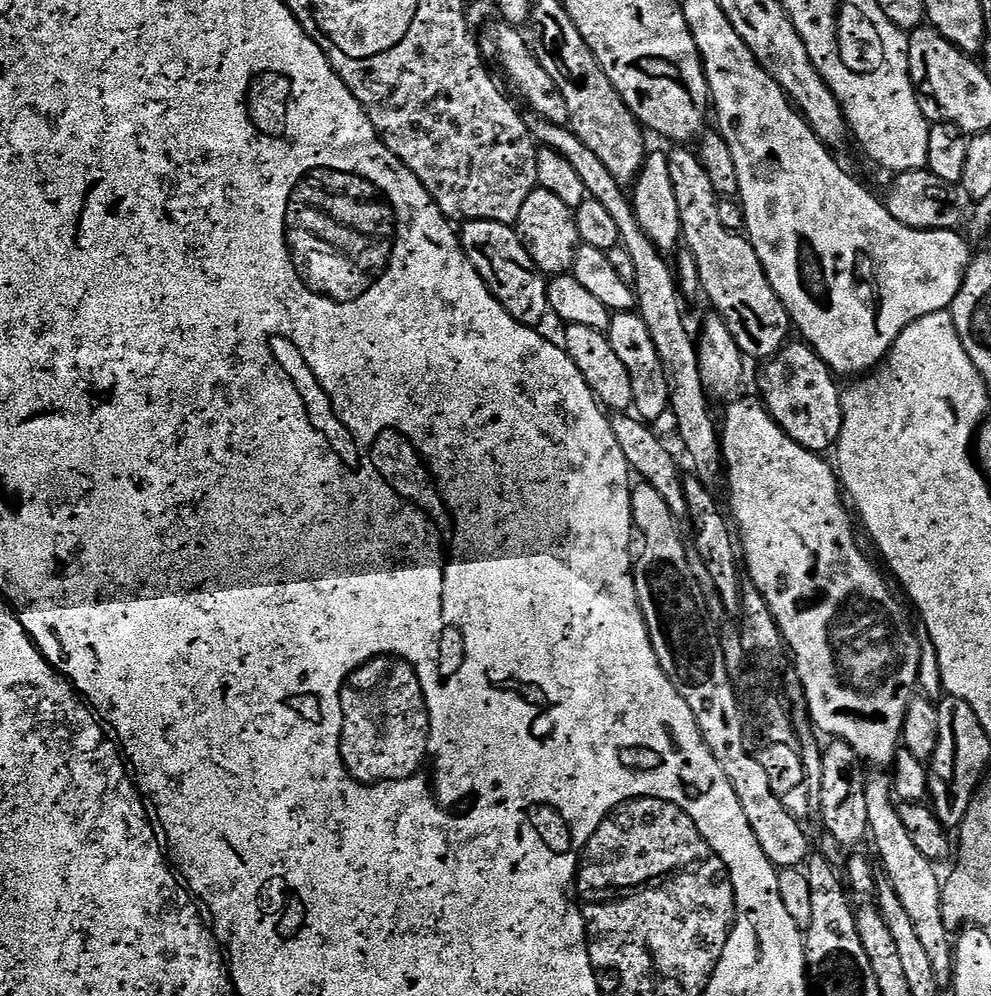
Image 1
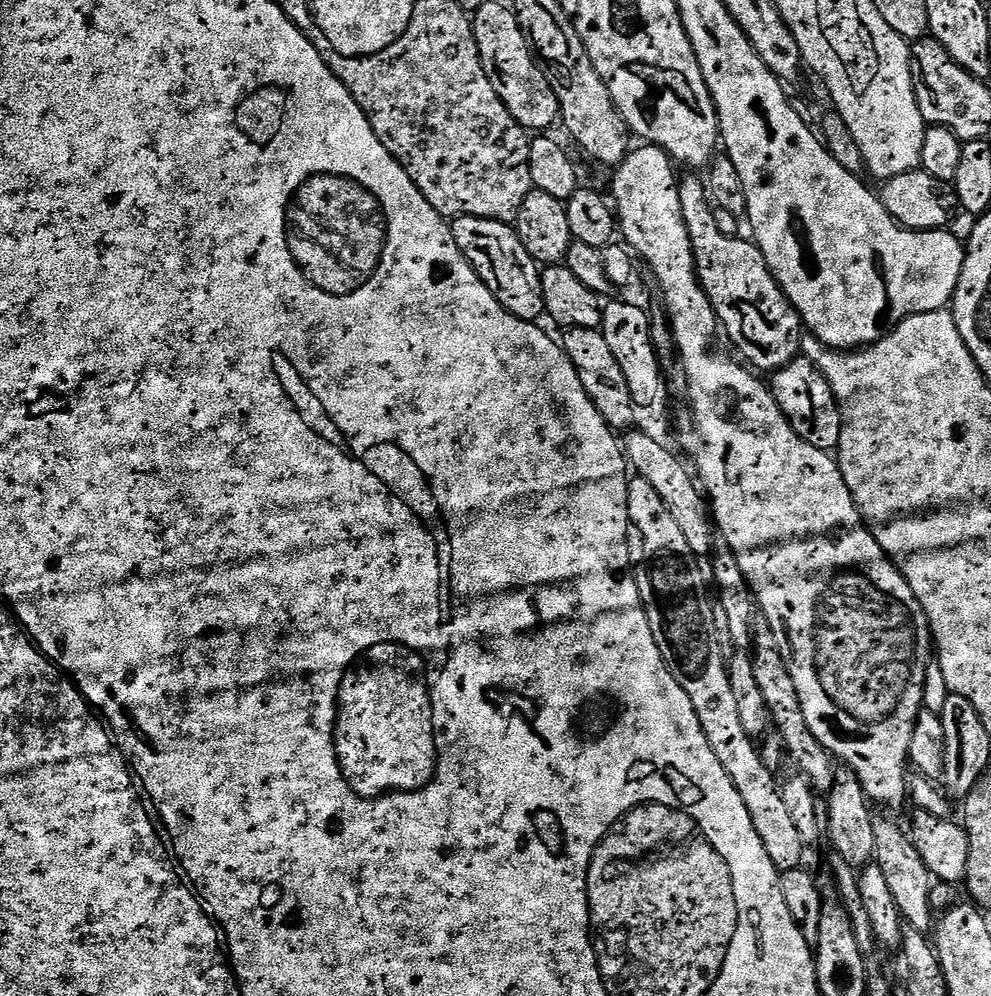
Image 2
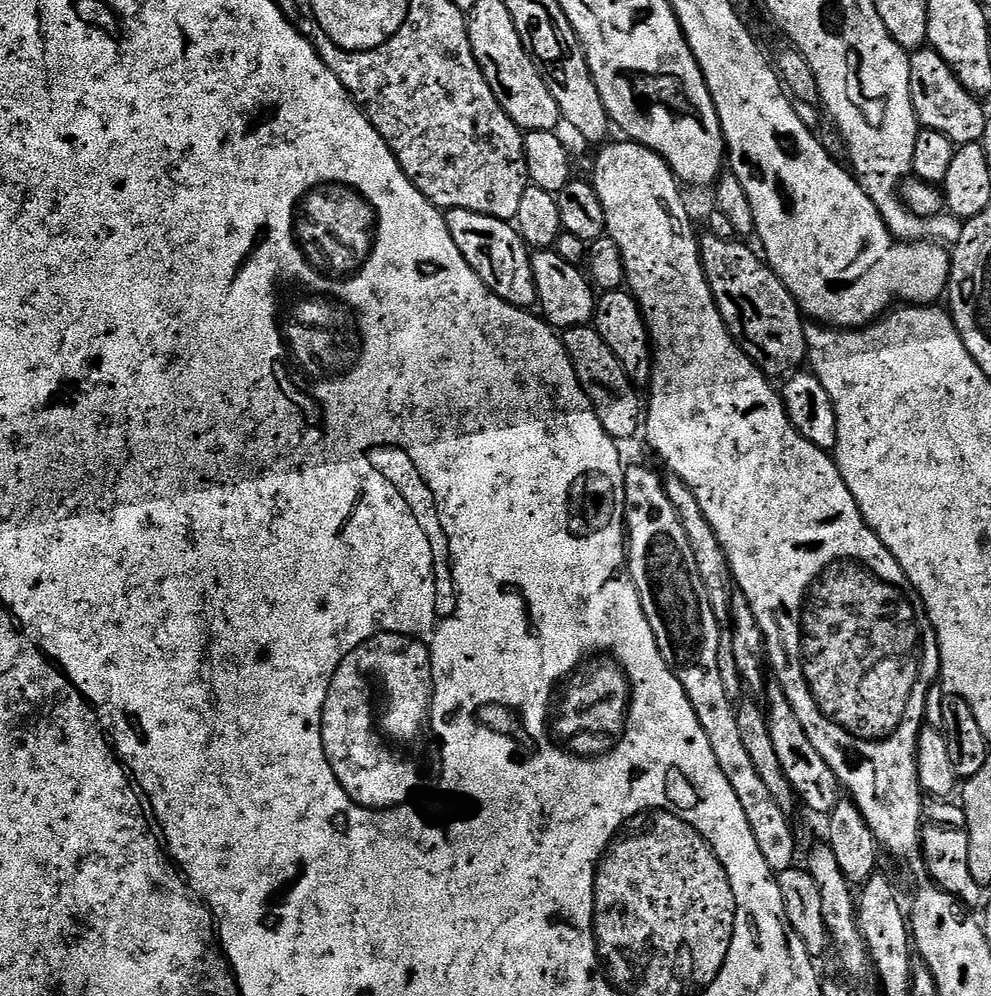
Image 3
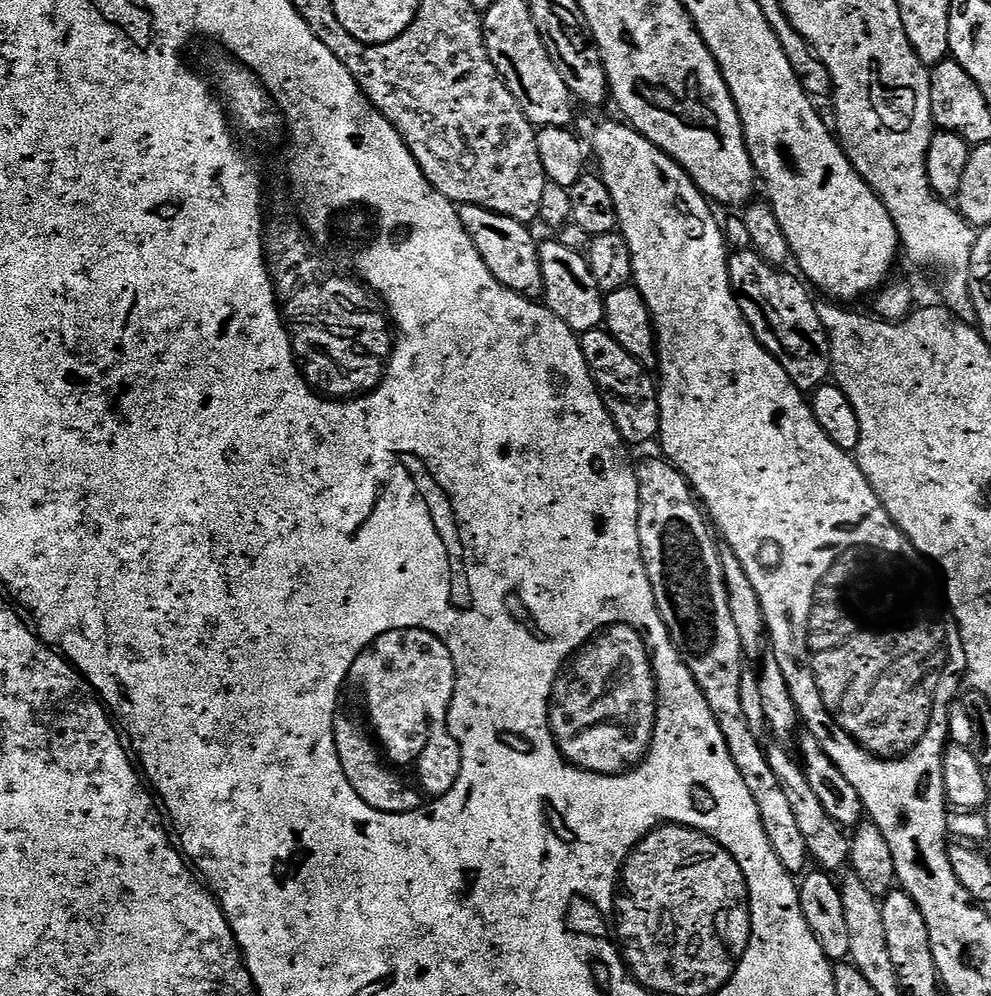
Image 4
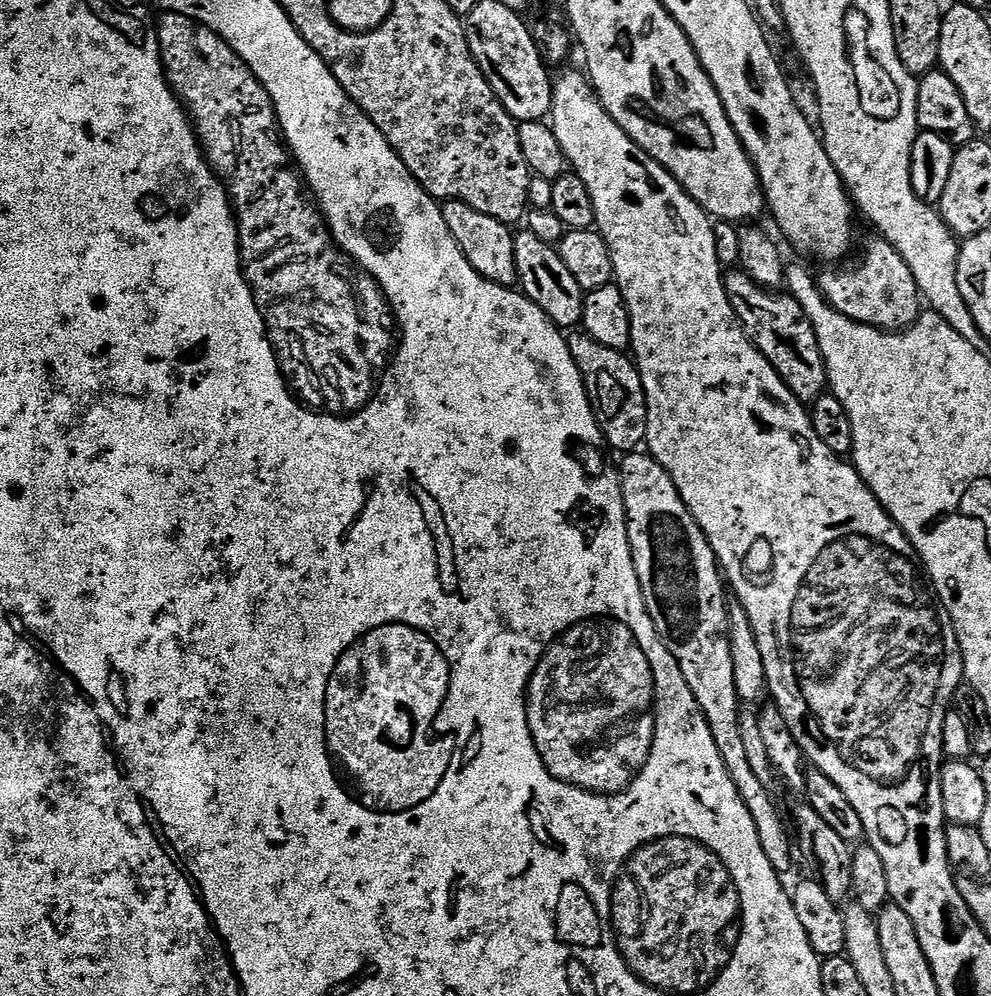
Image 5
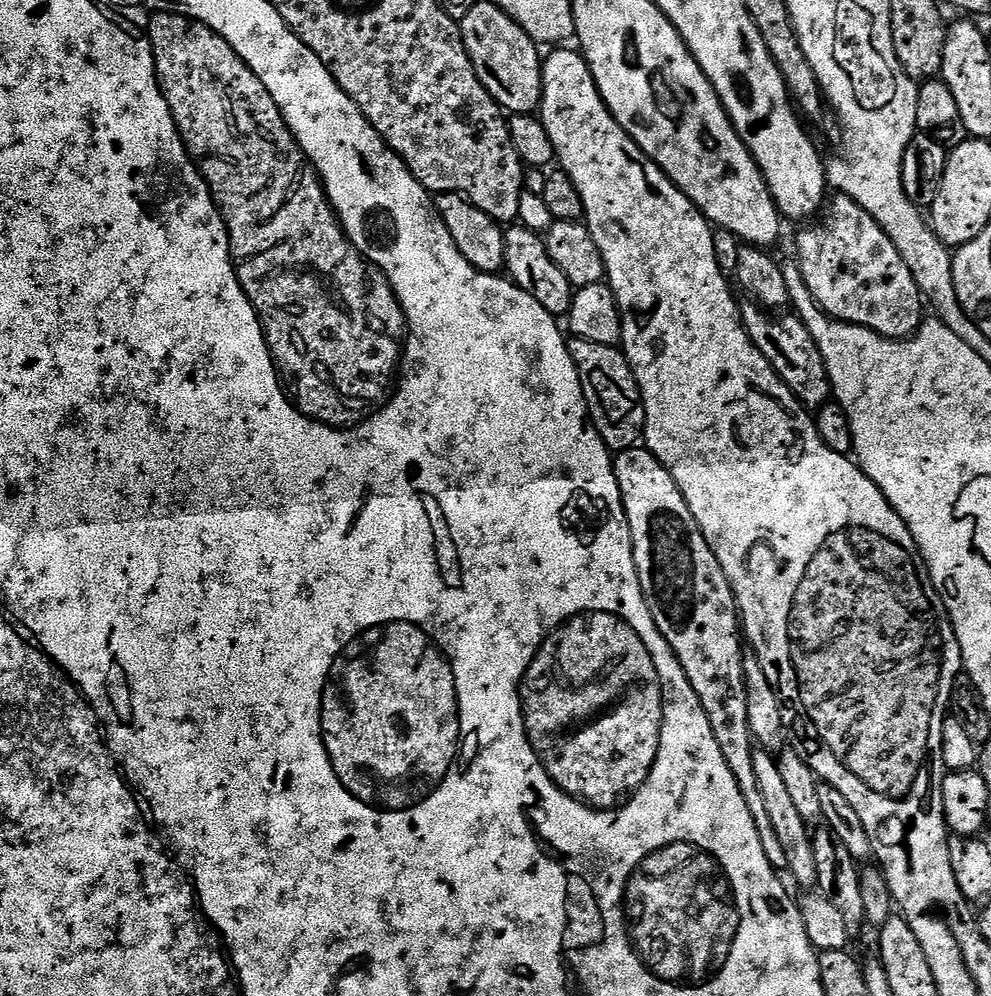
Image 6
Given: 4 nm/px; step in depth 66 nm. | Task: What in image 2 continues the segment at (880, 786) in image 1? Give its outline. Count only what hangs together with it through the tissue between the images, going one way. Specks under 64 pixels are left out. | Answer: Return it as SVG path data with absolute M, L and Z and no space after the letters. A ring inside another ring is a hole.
M876 818L873 822L873 830L874 846L876 847L874 862L880 867L882 874L886 874L886 882L890 885L890 892L894 894L901 917L920 932L931 933L934 928L934 919L932 920L934 877L932 873L919 857L917 850L912 845L909 833L905 829L903 832L892 820Z

